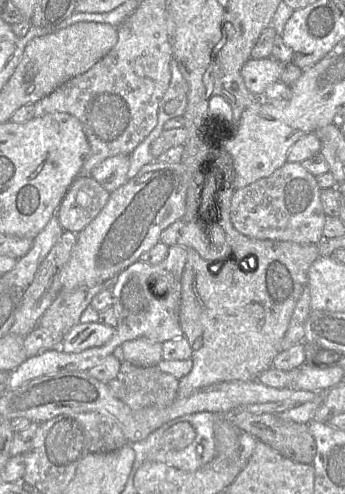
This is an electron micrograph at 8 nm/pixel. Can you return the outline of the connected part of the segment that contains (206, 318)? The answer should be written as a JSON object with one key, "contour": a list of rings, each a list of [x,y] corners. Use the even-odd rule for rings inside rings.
{"contour":[[[210,226],[210,230],[214,233],[217,245],[228,245],[230,247],[230,253],[228,253],[228,255],[223,259],[208,260],[202,258],[195,250],[187,249],[187,261],[181,277],[179,323],[183,336],[187,339],[192,350],[191,360],[193,362],[193,366],[191,371],[179,380],[176,399],[186,398],[199,389],[219,382],[256,380],[260,373],[272,367],[273,359],[280,352],[281,341],[288,329],[296,303],[307,286],[308,270],[312,263],[320,257],[318,244],[298,244],[291,241],[253,239],[242,235],[234,227],[234,232],[232,233],[222,232],[222,229],[218,226]]]}

